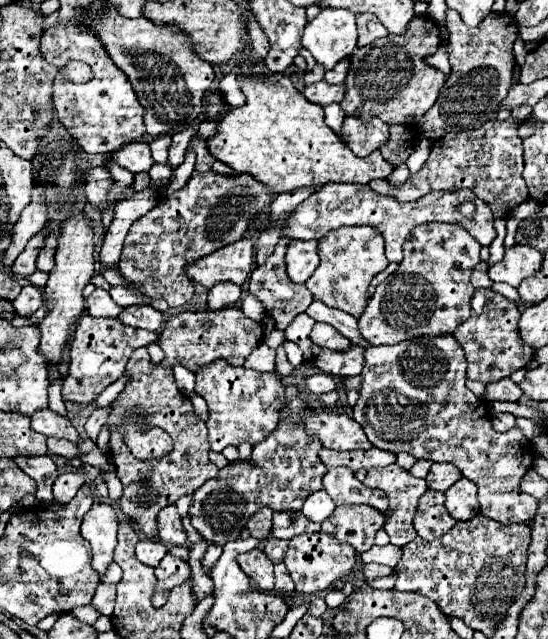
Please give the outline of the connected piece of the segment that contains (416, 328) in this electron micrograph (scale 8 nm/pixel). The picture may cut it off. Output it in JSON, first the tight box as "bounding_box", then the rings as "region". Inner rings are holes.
{"bounding_box":[359,222,479,344],"region":[[[427,222],[417,226],[411,236],[403,244],[403,262],[399,268],[377,286],[375,294],[371,296],[365,312],[359,318],[359,330],[361,336],[373,344],[399,344],[403,340],[419,338],[419,336],[445,336],[453,334],[453,330],[469,318],[469,300],[475,292],[471,284],[471,270],[479,262],[479,242],[473,240],[473,236],[459,224],[439,224],[439,222]]]}

